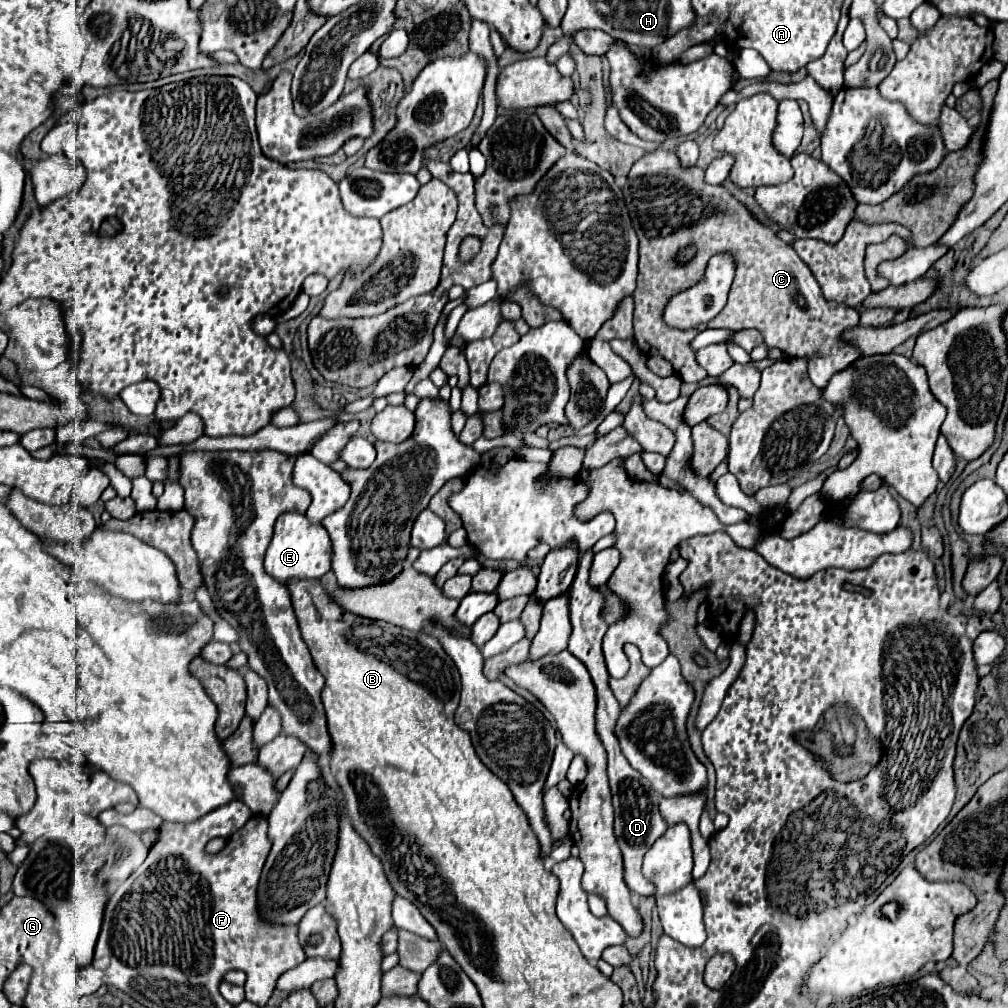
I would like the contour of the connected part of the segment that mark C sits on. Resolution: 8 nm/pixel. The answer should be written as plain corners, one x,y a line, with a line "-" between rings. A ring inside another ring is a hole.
663,148
643,156
633,164
627,184
623,188
625,194
625,204
629,208
633,228
639,236
639,276
637,276
637,288
633,294
635,300
635,342
639,350
647,356
663,356
673,364
675,374
683,378
683,382
701,382
707,378
707,372
697,364
695,354
697,350
691,348
691,340
707,330
707,328
731,328
731,330
743,330
743,328
755,328
763,334
765,344
771,348
779,348
787,352
787,356
811,356
809,360
809,376
817,388
825,388
827,382
831,380
833,374
849,368
859,356
861,350
855,344
845,342
841,336
847,328
853,328
859,324
859,312
855,320
855,308
849,308
847,304
837,304
837,302
827,302
823,298
823,292
813,276
813,272
807,268
807,264
797,256
791,244
783,242
777,238
777,234
761,224
739,200
735,200
727,188
711,186
705,182
705,170
699,166
693,168
681,168
675,152
667,152
-
689,246
697,246
697,256
685,266
685,268
673,268
673,256
-
723,250
731,250
737,256
737,276
735,284
739,290
733,290
729,294
729,304
705,325
700,325
693,330
675,330
663,322
663,310
667,302
683,292
685,288
697,284
701,280
709,259

